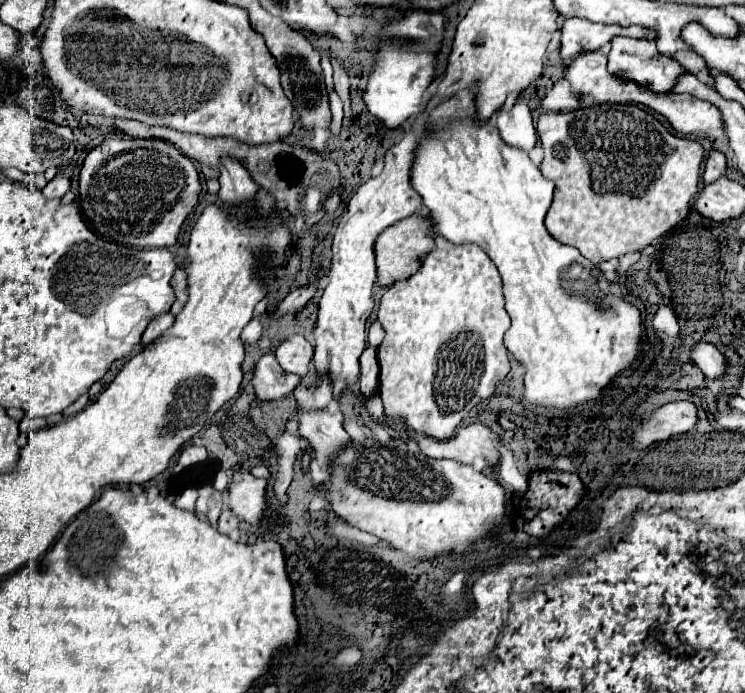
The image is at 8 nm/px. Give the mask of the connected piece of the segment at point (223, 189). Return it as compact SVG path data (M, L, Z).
M224 158L224 162L220 162L218 182L220 182L218 196L222 202L230 206L256 200L256 184L252 182L248 170L244 170L240 162L232 162L232 158Z

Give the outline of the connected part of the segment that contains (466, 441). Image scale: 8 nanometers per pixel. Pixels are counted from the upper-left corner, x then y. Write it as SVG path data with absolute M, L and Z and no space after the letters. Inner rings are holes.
M482 424L462 426L448 440L436 440L436 438L416 434L416 432L408 432L408 436L430 458L450 458L462 464L484 464L486 470L494 468L500 458L492 442L496 434L488 426L482 426Z

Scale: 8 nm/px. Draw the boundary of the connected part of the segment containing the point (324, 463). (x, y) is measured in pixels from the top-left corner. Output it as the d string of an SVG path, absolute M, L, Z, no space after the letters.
M332 408L298 412L298 434L310 442L316 452L316 460L324 470L330 466L332 454L350 442L346 430L342 428L342 420L342 412Z

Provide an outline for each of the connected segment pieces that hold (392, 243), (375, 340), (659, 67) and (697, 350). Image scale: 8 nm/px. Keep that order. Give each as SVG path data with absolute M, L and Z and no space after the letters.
M408 216L400 222L396 222L392 228L384 230L380 238L376 238L376 274L378 274L378 288L386 288L394 284L396 280L410 278L424 260L424 254L428 254L434 248L432 238L432 226L426 216Z
M376 320L376 322L370 326L370 330L368 330L368 346L372 346L372 348L380 346L382 338L384 338L384 328L382 328L382 324Z
M614 38L612 48L614 50L610 50L608 54L608 72L626 80L634 80L638 84L648 84L656 92L670 92L676 86L676 78L680 78L680 74L686 74L676 60L662 56L656 50L654 42L634 38Z
M698 342L690 350L690 360L704 372L706 378L722 378L726 370L724 356L716 350L716 346L706 344L706 342Z

